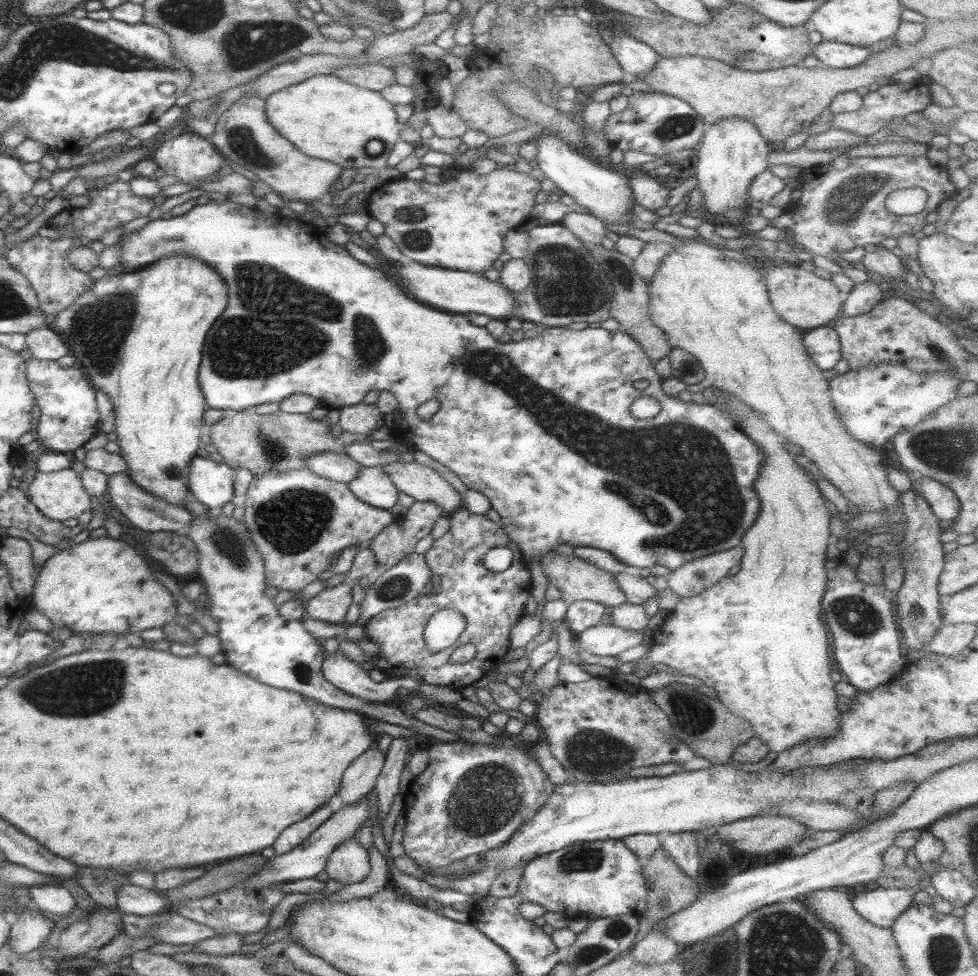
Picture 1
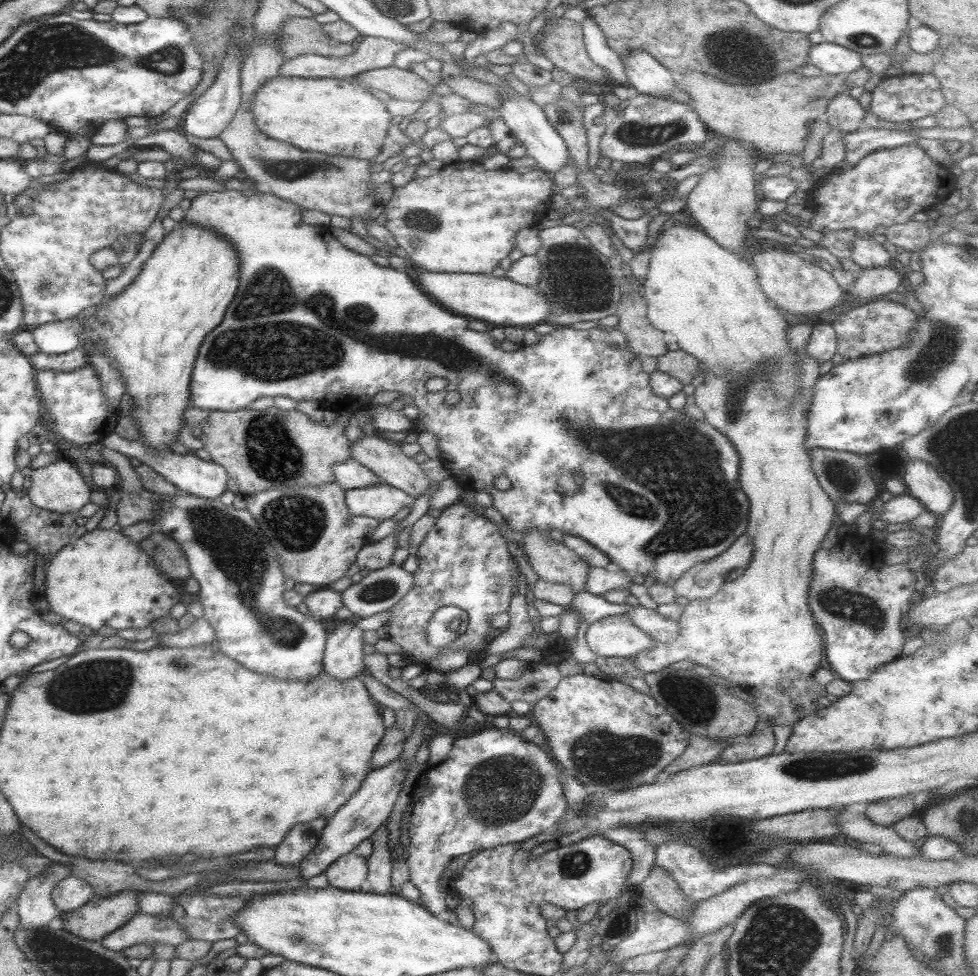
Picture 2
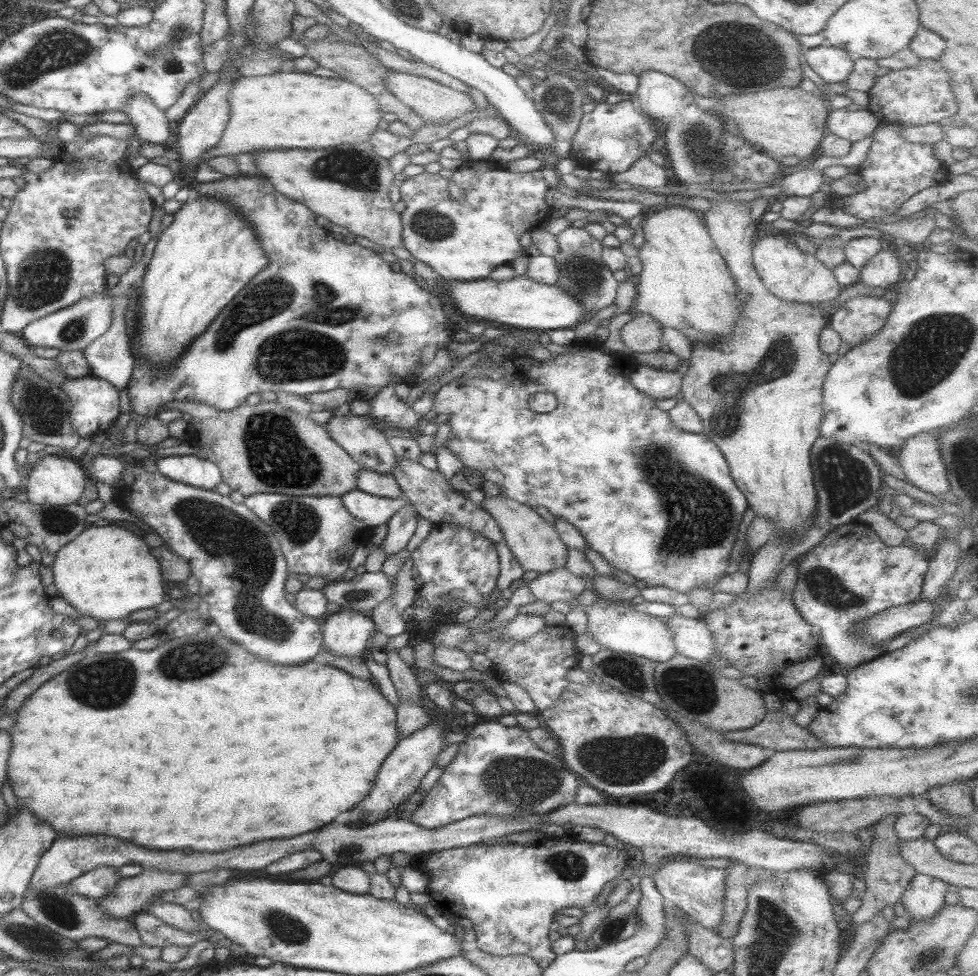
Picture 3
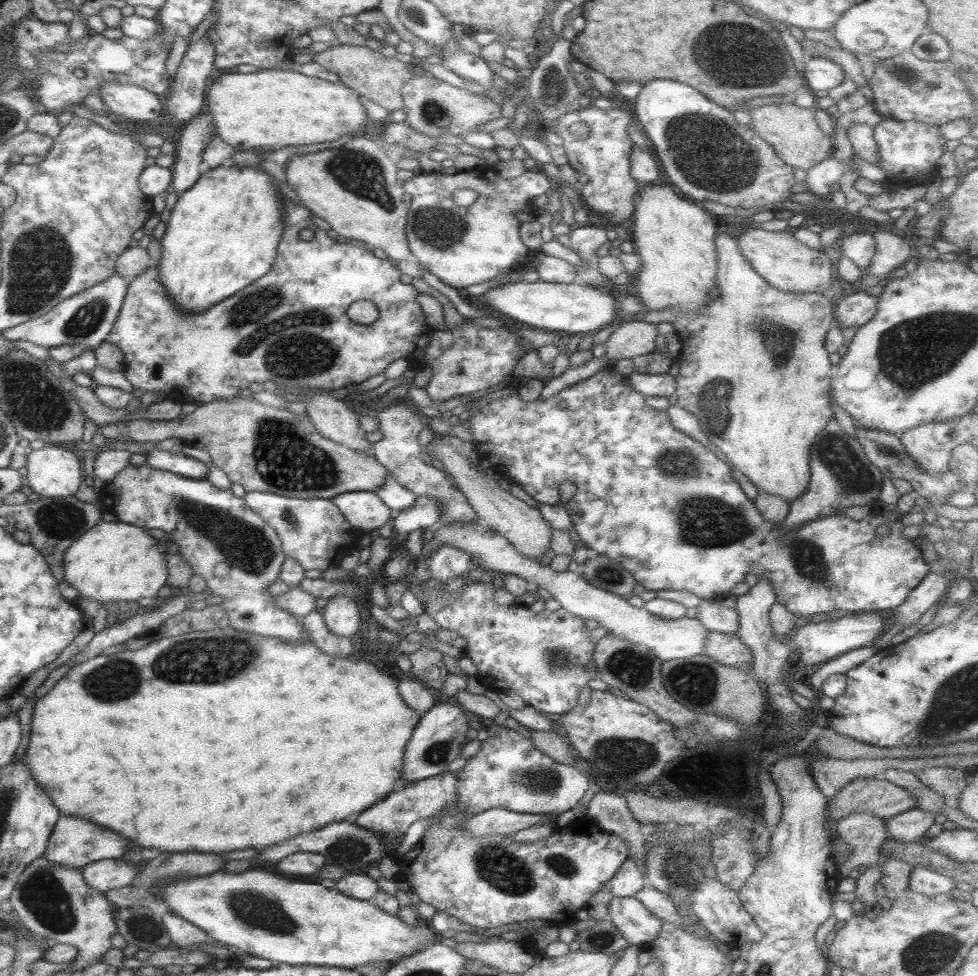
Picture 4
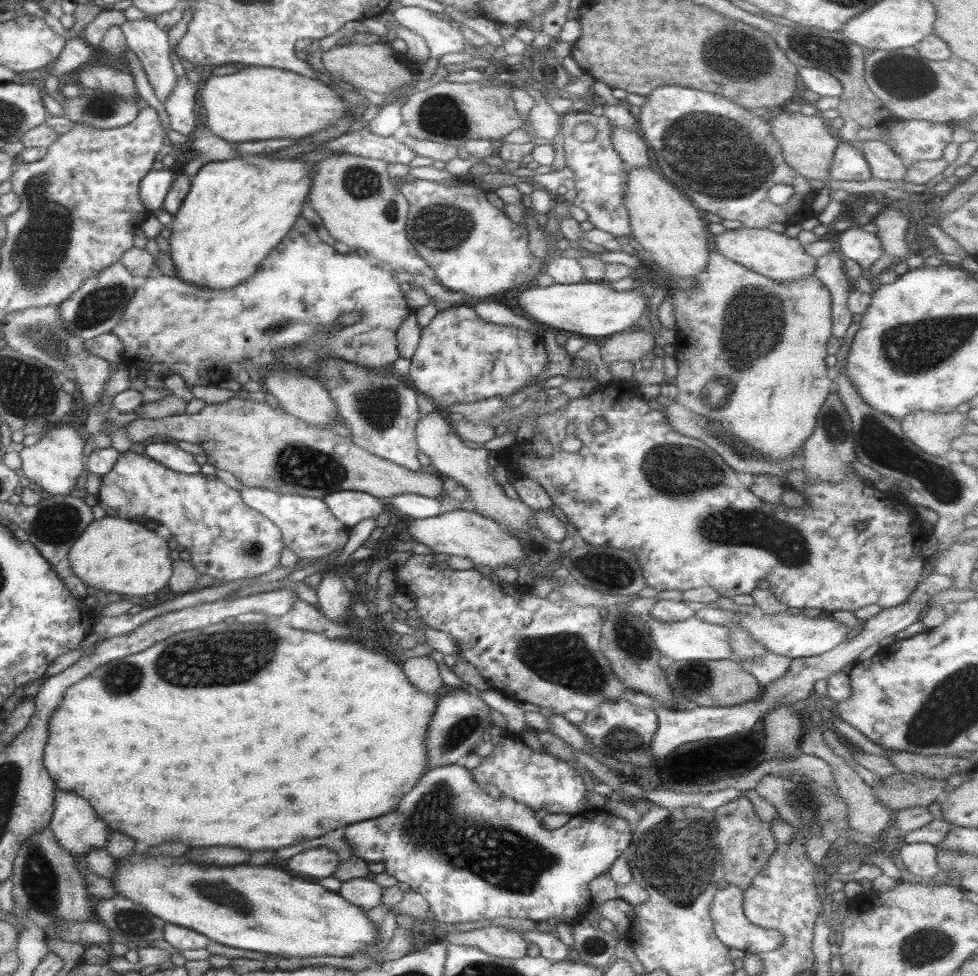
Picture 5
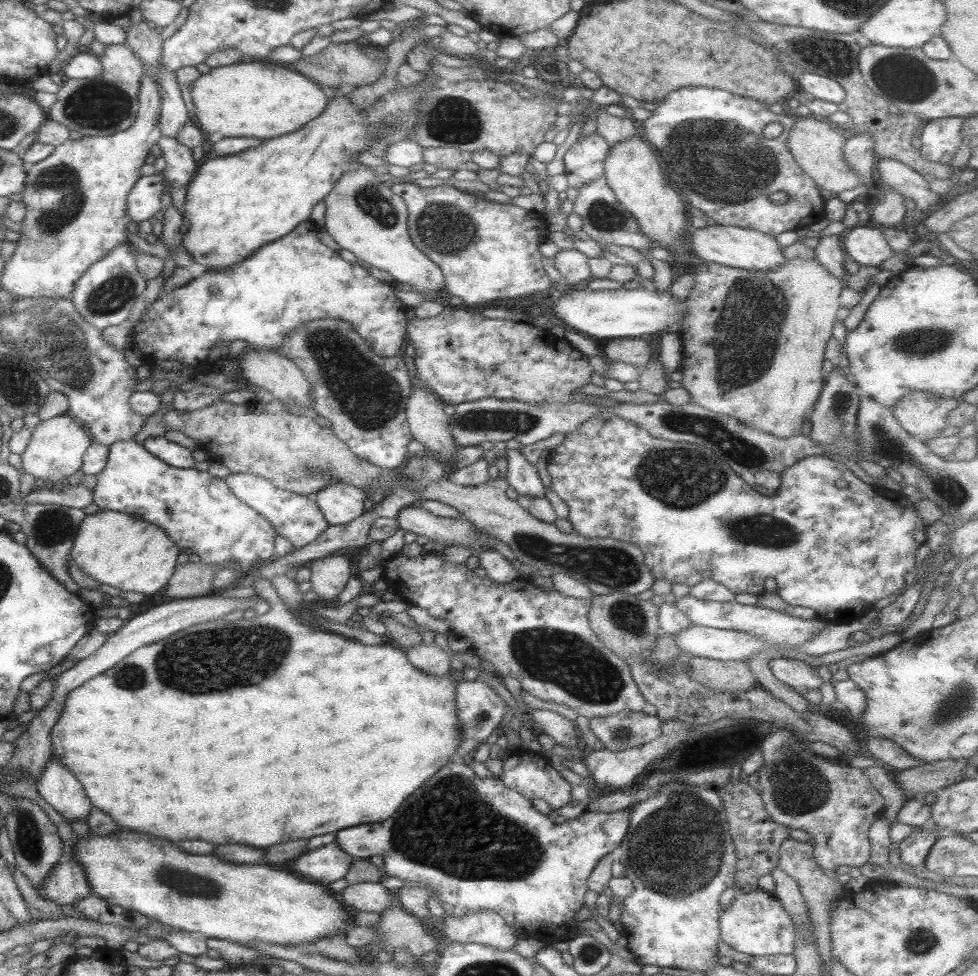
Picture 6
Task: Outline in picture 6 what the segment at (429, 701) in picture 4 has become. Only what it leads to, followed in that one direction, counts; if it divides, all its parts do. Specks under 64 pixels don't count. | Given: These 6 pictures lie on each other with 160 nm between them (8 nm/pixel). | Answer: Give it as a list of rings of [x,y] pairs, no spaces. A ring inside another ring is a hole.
[[[420,642],[404,651],[408,663],[429,676],[445,676],[450,673],[449,653],[442,651],[434,643],[425,645]]]

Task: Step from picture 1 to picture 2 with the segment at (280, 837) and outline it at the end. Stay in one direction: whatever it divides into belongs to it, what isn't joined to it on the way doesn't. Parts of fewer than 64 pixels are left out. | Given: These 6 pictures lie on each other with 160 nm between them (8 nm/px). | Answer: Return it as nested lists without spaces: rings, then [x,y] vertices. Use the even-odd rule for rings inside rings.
[[[317,817],[309,822],[293,826],[285,838],[274,846],[270,859],[279,866],[297,866],[315,846],[320,830],[325,826],[328,817]]]

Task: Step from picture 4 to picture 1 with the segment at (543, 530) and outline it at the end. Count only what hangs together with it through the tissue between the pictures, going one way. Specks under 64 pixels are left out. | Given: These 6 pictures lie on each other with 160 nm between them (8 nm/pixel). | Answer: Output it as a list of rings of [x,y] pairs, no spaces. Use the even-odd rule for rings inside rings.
[[[552,550],[546,552],[540,558],[540,568],[545,570],[548,584],[559,591],[560,599],[567,604],[578,600],[590,600],[609,610],[610,607],[619,606],[626,601],[623,591],[617,586],[614,576],[610,572],[601,570],[573,554],[557,555]]]

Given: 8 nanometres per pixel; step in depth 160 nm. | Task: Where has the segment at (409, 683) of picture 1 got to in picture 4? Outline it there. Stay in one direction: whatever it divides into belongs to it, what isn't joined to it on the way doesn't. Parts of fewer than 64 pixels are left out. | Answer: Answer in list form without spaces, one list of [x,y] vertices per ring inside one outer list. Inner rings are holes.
[[[340,594],[329,598],[320,613],[327,630],[335,636],[351,637],[361,628],[361,618],[351,596]]]

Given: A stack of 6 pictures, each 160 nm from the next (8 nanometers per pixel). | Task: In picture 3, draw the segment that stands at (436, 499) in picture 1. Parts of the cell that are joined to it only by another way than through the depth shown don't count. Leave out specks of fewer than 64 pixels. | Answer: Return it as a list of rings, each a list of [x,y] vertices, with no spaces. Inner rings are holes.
[[[333,414],[325,428],[361,469],[390,474],[398,458],[387,443],[387,436],[373,424],[366,416]]]

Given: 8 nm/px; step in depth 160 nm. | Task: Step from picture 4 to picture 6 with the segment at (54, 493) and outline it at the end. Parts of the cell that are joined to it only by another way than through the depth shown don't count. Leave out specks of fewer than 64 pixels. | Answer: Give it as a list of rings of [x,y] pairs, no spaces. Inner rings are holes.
[[[67,414],[41,419],[31,430],[28,443],[20,454],[22,472],[43,480],[47,485],[65,484],[67,477],[80,469],[85,449],[90,443],[86,430]]]

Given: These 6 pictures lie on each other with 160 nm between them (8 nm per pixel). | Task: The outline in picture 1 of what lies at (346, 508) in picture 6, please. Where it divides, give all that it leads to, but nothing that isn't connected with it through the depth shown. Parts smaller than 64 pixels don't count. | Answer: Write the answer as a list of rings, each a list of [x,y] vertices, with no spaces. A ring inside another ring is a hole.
[[[380,466],[361,467],[346,485],[355,498],[383,510],[389,510],[395,504],[399,493]]]

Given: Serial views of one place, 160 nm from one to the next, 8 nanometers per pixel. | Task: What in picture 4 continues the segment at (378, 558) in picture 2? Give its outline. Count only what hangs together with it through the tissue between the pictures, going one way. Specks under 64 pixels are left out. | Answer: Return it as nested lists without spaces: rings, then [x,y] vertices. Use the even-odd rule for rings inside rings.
[[[428,496],[416,497],[409,508],[404,508],[392,516],[392,531],[403,536],[414,530],[433,528],[441,518],[439,511],[440,502]]]

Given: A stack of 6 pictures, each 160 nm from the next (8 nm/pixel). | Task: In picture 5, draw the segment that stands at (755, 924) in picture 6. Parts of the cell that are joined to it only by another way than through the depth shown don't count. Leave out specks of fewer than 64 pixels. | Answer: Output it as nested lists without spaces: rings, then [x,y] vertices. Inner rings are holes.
[[[727,885],[716,890],[710,898],[709,916],[715,938],[727,948],[742,950],[744,953],[764,953],[773,950],[781,940],[780,934],[771,928],[763,928],[751,924],[743,914],[743,891],[736,886]]]

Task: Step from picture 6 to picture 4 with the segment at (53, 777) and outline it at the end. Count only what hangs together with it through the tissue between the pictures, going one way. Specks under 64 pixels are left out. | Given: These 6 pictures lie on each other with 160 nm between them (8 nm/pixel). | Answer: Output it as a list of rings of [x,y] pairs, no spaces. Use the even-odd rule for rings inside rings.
[[[61,816],[54,824],[49,835],[43,859],[65,867],[65,869],[83,869],[87,864],[102,859],[120,859],[132,848],[133,842],[121,838],[119,834],[107,830],[107,828],[97,828],[95,824],[87,820],[77,820],[77,818],[65,818]]]

